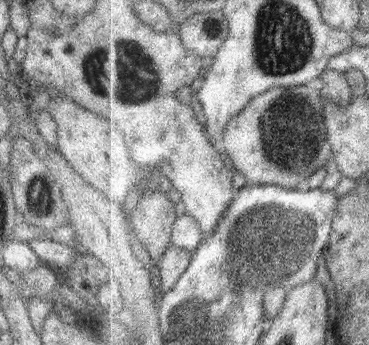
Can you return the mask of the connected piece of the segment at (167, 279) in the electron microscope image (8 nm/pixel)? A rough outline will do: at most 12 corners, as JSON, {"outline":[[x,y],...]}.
{"outline":[[178,246],[160,263],[161,294],[175,289],[193,252]]}

